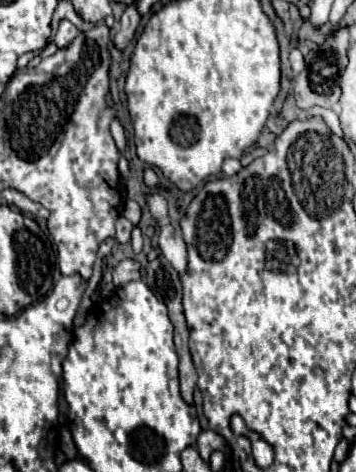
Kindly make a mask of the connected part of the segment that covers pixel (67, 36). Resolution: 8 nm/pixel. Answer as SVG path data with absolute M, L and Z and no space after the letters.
M61 21L61 25L59 25L59 31L57 31L57 35L55 35L55 45L59 47L59 49L67 49L69 47L69 43L77 37L77 27L73 25L73 23L69 23L69 21Z

